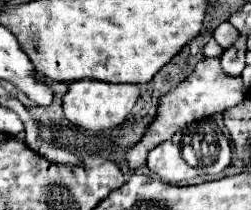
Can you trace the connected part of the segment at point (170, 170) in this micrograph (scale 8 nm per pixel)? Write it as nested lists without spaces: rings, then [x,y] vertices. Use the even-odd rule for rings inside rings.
[[[182,131],[175,133],[169,141],[159,143],[147,157],[147,166],[153,173],[157,173],[165,183],[179,185],[185,181],[191,181],[197,175],[207,175],[207,173],[219,173],[223,167],[229,165],[231,159],[231,149],[223,151],[221,161],[215,161],[215,171],[209,171],[209,167],[191,167],[181,155],[181,135]]]

